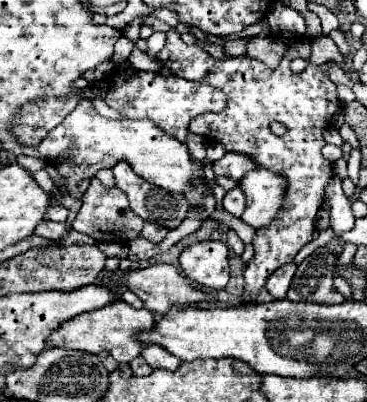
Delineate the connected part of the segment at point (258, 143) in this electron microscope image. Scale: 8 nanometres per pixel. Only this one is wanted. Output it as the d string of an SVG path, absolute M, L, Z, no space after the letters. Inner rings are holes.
M175 29L167 33L167 45L161 49L161 61L171 69L173 75L189 81L209 83L227 93L227 109L221 113L205 113L195 117L189 123L189 131L205 137L207 141L221 143L225 151L243 153L251 157L259 169L269 169L287 179L283 205L275 221L263 229L255 229L255 237L251 241L255 255L243 273L247 297L257 297L267 277L281 265L291 263L299 249L311 241L315 217L323 205L325 185L333 177L333 165L323 157L321 149L325 145L323 131L331 127L331 117L341 109L341 101L337 97L337 85L327 77L327 65L309 65L301 73L291 71L289 63L293 59L309 59L309 55L311 39L297 39L287 47L281 67L273 71L265 63L245 55L213 59L199 45L185 45ZM271 121L283 123L287 129L285 135L275 135L269 129Z

